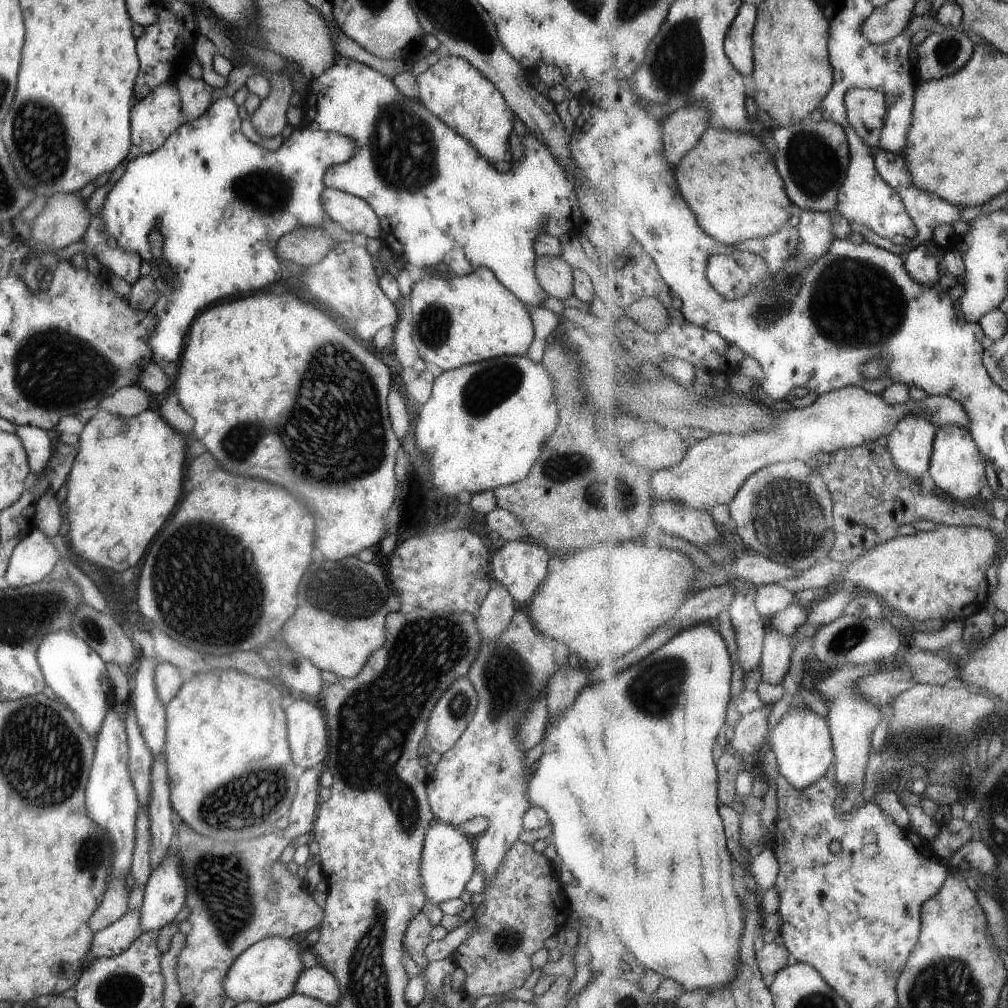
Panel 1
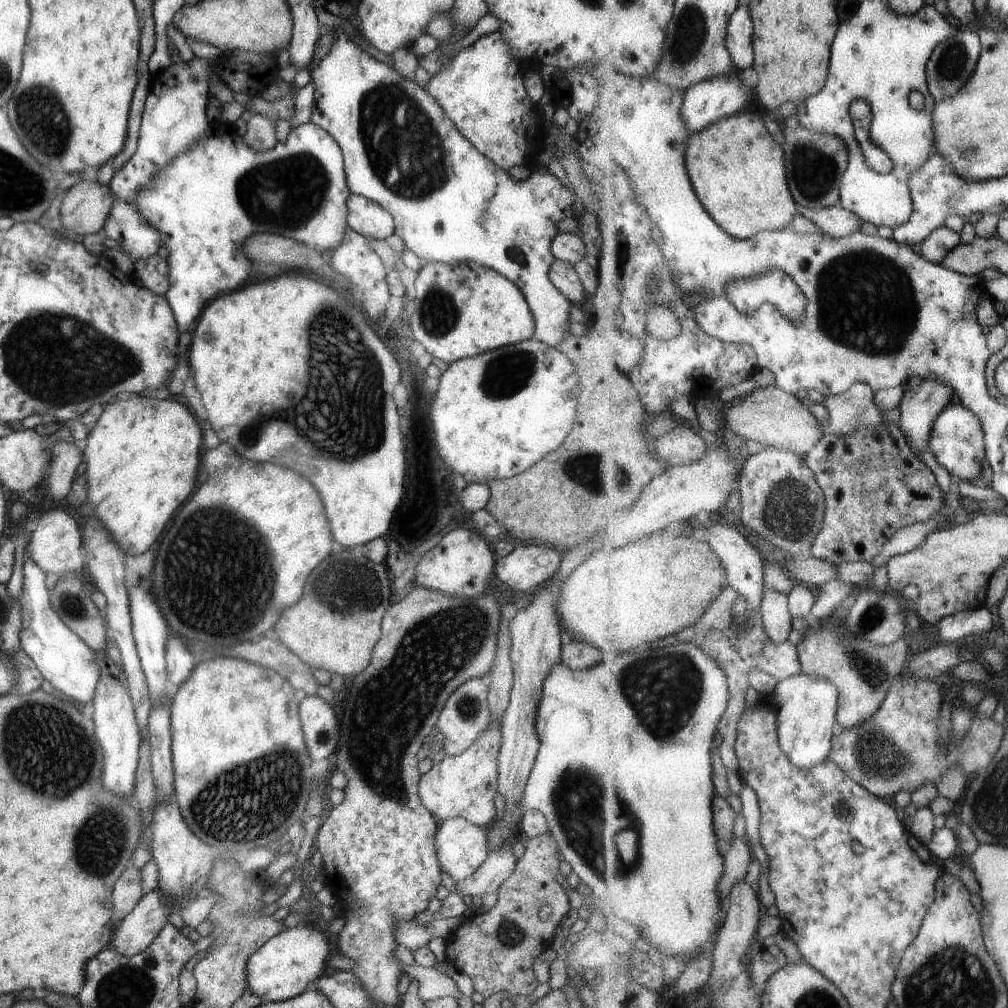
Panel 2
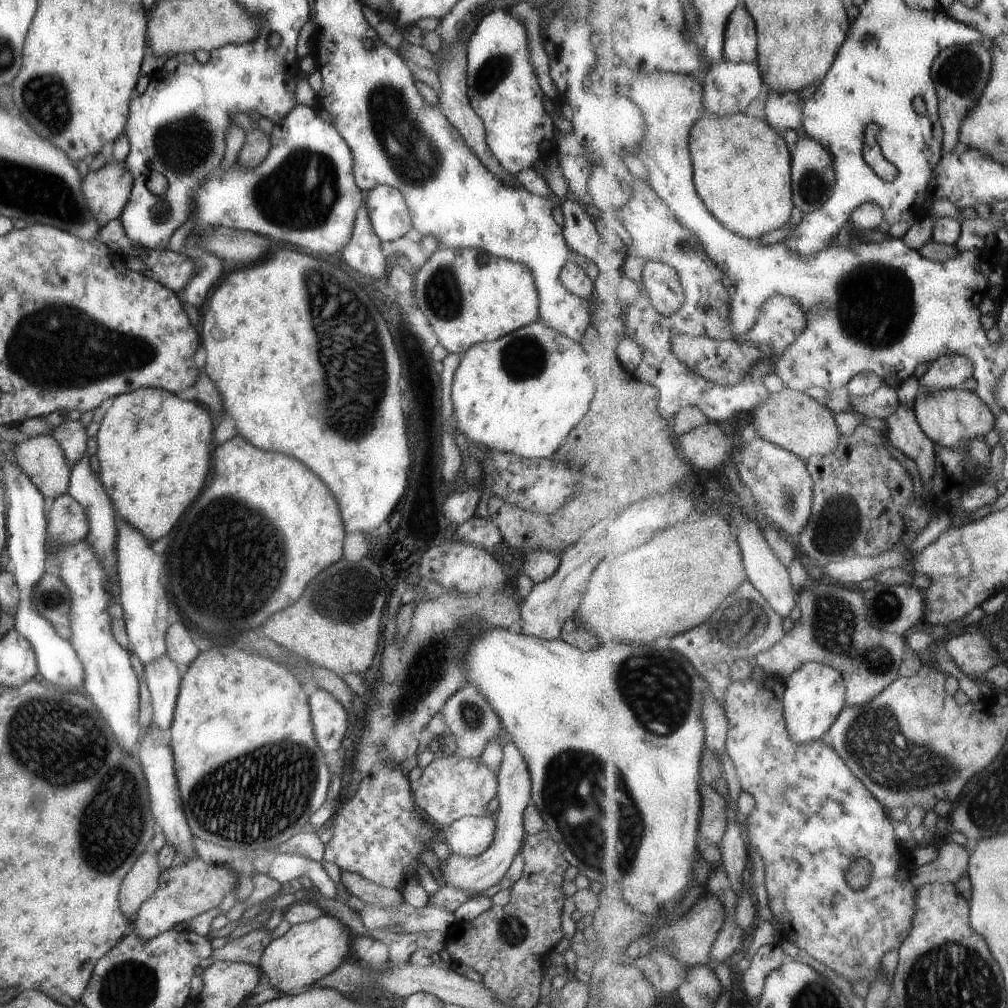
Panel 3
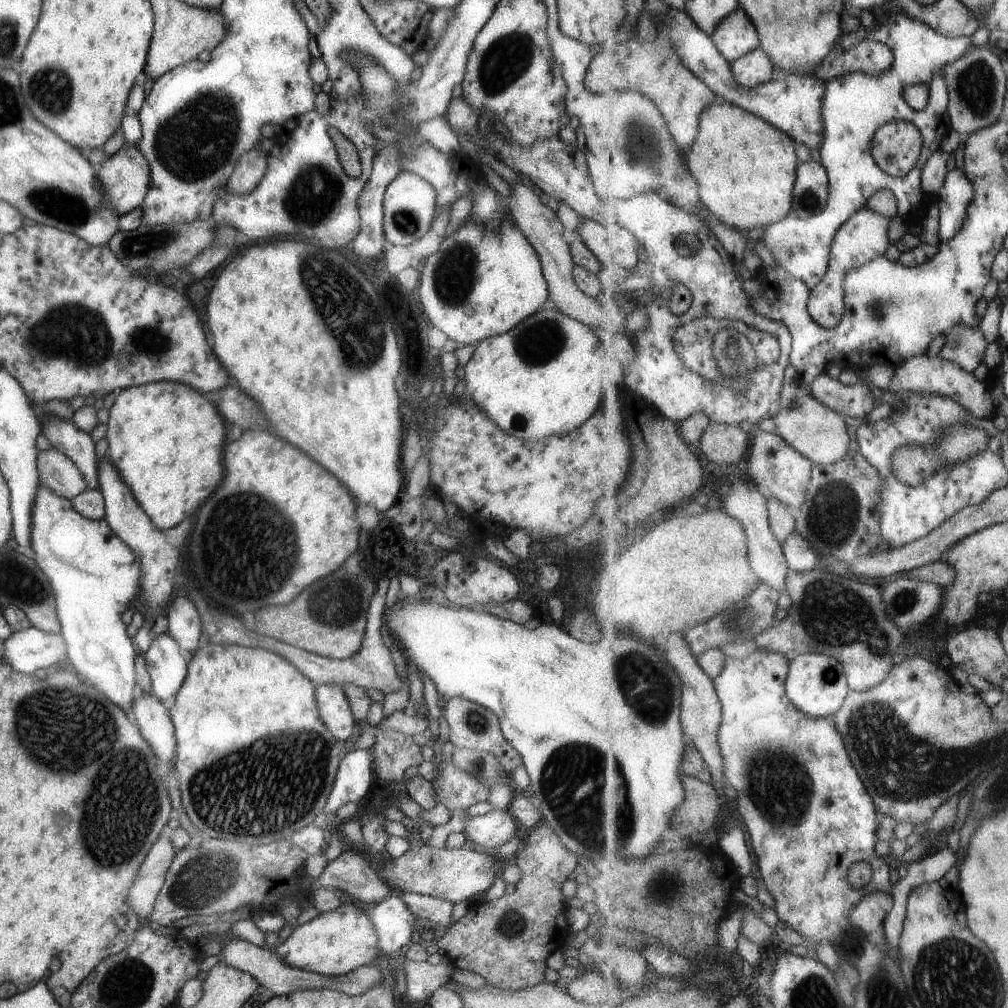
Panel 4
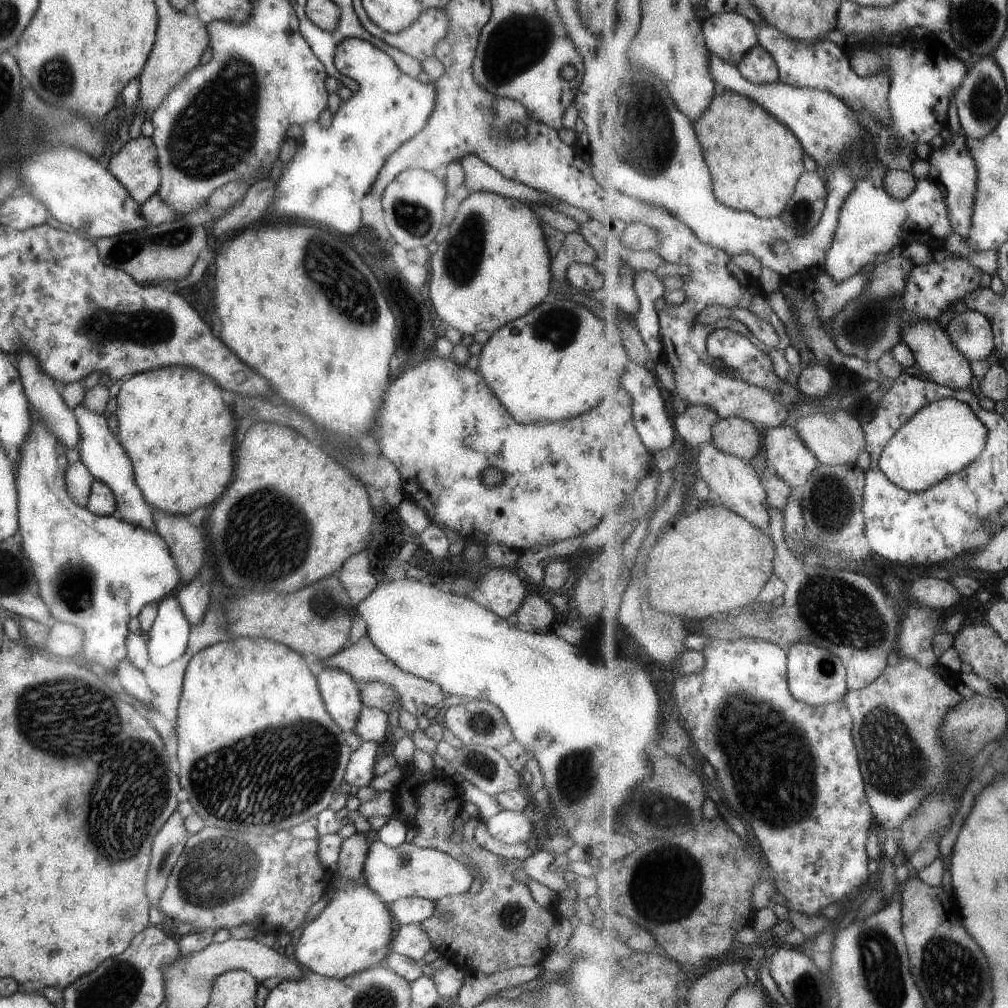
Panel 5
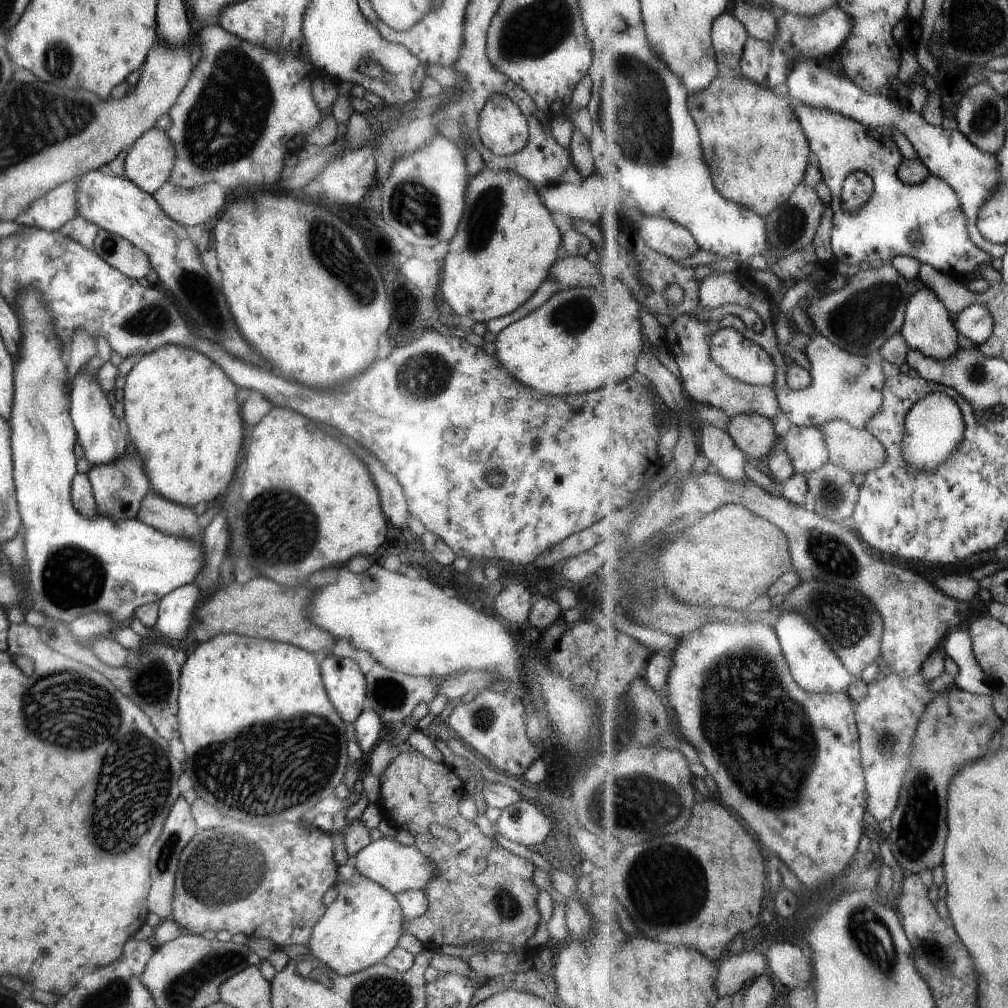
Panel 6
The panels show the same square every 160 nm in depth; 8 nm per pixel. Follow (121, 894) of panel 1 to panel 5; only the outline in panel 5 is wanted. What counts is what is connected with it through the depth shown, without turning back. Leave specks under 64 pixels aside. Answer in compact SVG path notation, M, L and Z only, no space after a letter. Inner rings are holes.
M175 810L153 838L151 862L149 862L145 881L145 894L149 905L154 908L157 908L170 870L183 850L185 834L187 832L183 828L183 818Z

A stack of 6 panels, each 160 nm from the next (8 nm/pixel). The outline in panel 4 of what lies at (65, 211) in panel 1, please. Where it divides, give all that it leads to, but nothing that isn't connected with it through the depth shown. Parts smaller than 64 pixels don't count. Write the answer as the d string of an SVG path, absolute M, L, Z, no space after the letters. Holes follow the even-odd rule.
M124 143L101 163L96 177L118 216L142 203L149 181L149 165L133 143Z

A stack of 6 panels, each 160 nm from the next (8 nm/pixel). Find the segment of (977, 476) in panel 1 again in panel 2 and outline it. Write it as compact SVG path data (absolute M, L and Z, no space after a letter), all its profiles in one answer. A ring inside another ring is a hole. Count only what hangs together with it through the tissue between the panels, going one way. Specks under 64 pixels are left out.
M953 402L945 407L945 410L935 421L934 429L931 431L931 438L928 444L936 460L951 475L958 476L962 481L971 484L981 474L981 466L987 458L986 455L986 436L982 427L982 422L965 403Z

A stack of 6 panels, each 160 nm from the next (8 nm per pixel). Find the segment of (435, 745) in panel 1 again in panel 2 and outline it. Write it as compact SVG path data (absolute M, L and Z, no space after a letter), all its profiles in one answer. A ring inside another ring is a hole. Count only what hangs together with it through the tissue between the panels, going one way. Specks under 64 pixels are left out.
M467 680L460 684L445 701L436 720L436 726L445 736L442 746L447 756L461 754L486 728L490 721L490 712L487 712L487 688L477 680Z

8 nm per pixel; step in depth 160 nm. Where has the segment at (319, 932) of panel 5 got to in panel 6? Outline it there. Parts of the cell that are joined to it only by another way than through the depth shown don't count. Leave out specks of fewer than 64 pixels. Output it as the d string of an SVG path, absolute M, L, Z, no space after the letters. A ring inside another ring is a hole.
M351 862L337 866L333 885L337 896L313 925L307 946L329 970L348 975L379 963L393 950L402 931L402 912L394 895L359 874Z

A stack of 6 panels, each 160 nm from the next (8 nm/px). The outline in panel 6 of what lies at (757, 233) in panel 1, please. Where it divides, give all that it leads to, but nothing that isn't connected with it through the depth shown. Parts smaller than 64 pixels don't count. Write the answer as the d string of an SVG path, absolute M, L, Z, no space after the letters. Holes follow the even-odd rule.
M740 75L739 77L717 76L709 88L688 95L690 113L699 126L702 146L711 162L714 185L718 191L733 202L753 209L757 214L766 217L778 206L786 203L794 190L802 184L809 164L812 148L806 132L801 128L790 102L772 90Z

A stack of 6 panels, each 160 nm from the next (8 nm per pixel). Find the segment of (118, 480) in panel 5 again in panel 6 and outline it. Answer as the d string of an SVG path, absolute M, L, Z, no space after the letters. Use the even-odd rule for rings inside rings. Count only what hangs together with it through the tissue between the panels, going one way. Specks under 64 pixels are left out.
M79 368L69 386L69 418L73 423L76 439L82 447L85 460L91 465L108 463L126 453L124 448L128 440L124 424L113 415L112 406L105 399L106 394L101 390L96 378L80 371Z

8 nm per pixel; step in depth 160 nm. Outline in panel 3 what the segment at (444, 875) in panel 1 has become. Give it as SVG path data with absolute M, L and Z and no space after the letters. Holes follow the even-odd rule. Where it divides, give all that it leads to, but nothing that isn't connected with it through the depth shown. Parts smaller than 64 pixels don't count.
M491 814L471 816L463 815L443 828L440 839L445 842L451 853L467 857L476 857L493 840L495 819Z

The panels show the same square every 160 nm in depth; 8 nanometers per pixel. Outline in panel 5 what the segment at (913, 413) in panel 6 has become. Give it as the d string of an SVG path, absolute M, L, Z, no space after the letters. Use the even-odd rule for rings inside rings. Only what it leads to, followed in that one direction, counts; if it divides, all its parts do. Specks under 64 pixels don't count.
M953 397L940 398L920 408L884 448L879 466L887 478L910 493L920 493L971 466L987 444L989 431L968 404Z

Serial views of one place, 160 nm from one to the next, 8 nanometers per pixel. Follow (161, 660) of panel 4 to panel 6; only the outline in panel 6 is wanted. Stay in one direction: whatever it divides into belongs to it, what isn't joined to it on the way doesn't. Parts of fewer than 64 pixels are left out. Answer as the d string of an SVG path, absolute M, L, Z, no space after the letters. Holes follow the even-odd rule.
M192 582L168 592L159 601L155 628L171 640L181 639L189 633L188 626L200 599L200 590Z

